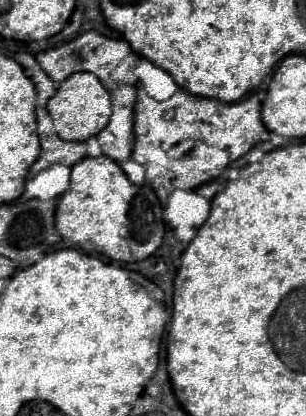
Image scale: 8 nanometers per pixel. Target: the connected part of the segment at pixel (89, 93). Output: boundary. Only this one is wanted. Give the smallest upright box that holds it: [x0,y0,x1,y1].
[48,73,110,141]

